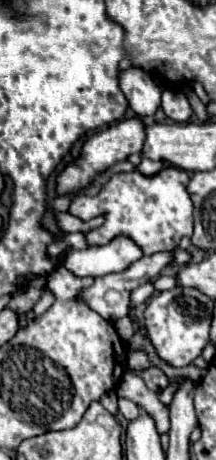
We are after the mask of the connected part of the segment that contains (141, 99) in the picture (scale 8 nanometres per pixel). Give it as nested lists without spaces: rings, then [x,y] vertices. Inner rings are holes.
[[[140,68],[124,70],[120,72],[120,88],[138,118],[154,116],[160,106],[162,88],[152,74]]]

